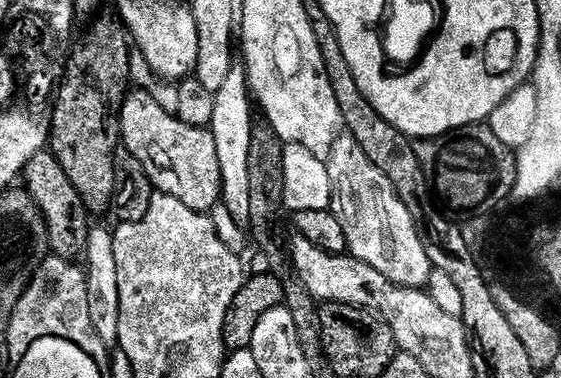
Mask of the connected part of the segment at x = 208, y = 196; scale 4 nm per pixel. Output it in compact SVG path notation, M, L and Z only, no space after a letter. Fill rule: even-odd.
M145 91L129 94L122 108L121 144L148 171L155 190L167 193L192 211L209 214L219 204L222 195L222 164L218 158L216 139L209 128L197 129L184 123L178 116L158 105Z

